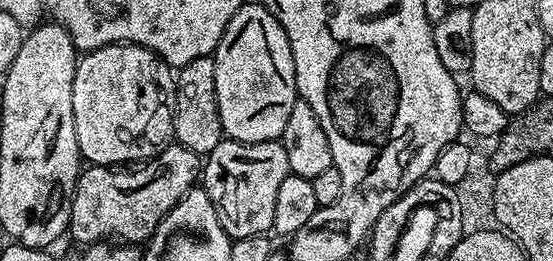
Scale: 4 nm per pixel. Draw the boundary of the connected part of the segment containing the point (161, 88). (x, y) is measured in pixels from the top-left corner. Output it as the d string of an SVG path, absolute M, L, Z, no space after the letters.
M111 44L110 46L102 46L93 52L83 53L76 62L72 105L74 106L74 134L78 138L78 150L81 157L89 165L136 166L143 161L153 160L155 156L160 156L162 150L166 150L174 143L174 110L176 109L176 78L174 69L157 52L152 52L148 48L143 48L137 44Z

